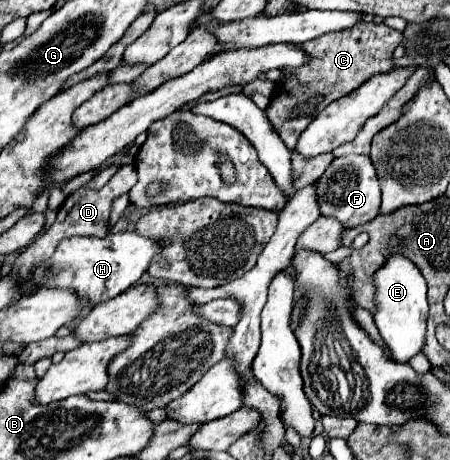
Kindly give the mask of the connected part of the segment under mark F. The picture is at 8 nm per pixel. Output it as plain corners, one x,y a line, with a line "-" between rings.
347,155
333,159
331,167
321,175
317,185
321,215
337,217
347,229
363,225
377,217
379,205
381,205
381,185
377,171
371,163
371,157
367,155

